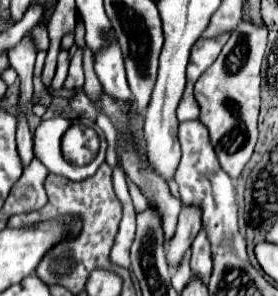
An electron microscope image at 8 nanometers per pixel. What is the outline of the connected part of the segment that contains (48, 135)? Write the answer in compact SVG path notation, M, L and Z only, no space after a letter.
M51 118L51 120L43 120L33 136L33 150L35 150L35 158L39 158L45 168L57 176L69 178L69 180L87 180L87 176L93 176L99 170L99 164L105 162L105 154L107 154L107 140L102 130L95 122L89 120L81 120L83 124L91 126L100 140L99 154L91 164L85 166L73 166L69 164L63 156L61 156L61 136L65 134L65 130L69 128L69 120L67 118Z

